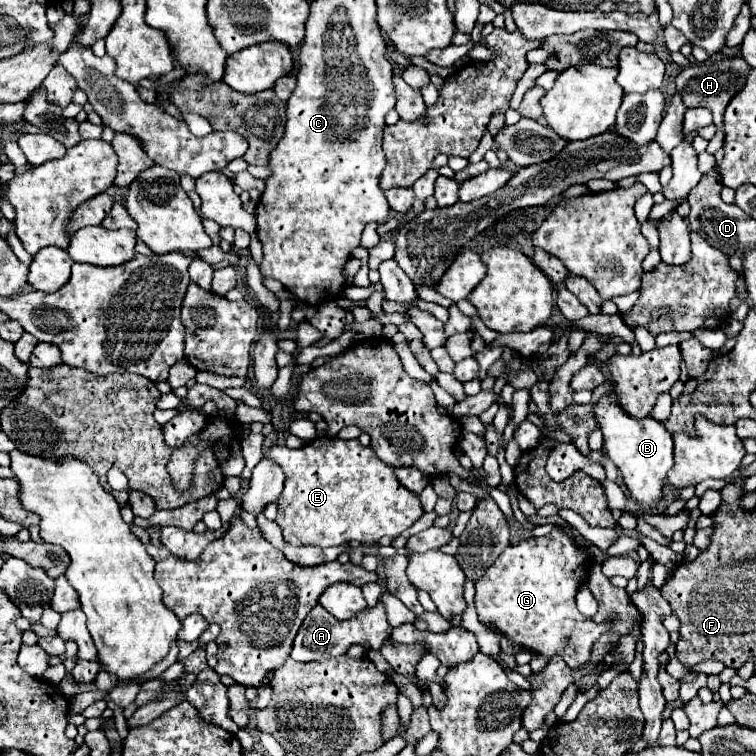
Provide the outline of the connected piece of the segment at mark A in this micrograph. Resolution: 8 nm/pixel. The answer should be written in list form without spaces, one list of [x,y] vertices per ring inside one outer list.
[[[377,602],[375,608],[371,610],[361,610],[355,618],[351,620],[335,620],[323,606],[315,606],[307,618],[303,620],[295,642],[293,642],[293,650],[291,650],[291,658],[299,660],[299,662],[311,662],[311,660],[323,660],[323,658],[333,658],[333,656],[341,656],[349,650],[351,644],[365,644],[367,648],[379,650],[383,640],[387,640],[391,636],[391,626],[387,622],[385,616],[385,608],[383,602]]]

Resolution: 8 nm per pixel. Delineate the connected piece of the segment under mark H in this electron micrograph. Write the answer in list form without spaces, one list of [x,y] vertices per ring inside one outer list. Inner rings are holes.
[[[717,58],[705,64],[695,64],[685,68],[677,80],[675,88],[683,98],[683,104],[693,108],[693,106],[705,106],[713,112],[713,124],[723,130],[723,110],[727,108],[727,102],[743,88],[743,82],[747,80],[747,74],[751,72],[751,66],[745,62],[745,58]]]

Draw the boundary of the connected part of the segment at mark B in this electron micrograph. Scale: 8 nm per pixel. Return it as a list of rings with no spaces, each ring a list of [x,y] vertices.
[[[615,394],[603,396],[595,406],[595,416],[599,420],[599,428],[603,432],[603,446],[609,458],[621,472],[625,486],[631,492],[631,498],[643,506],[655,506],[663,498],[663,486],[667,472],[673,466],[673,438],[665,430],[665,426],[653,418],[631,418],[627,416],[619,404]]]

